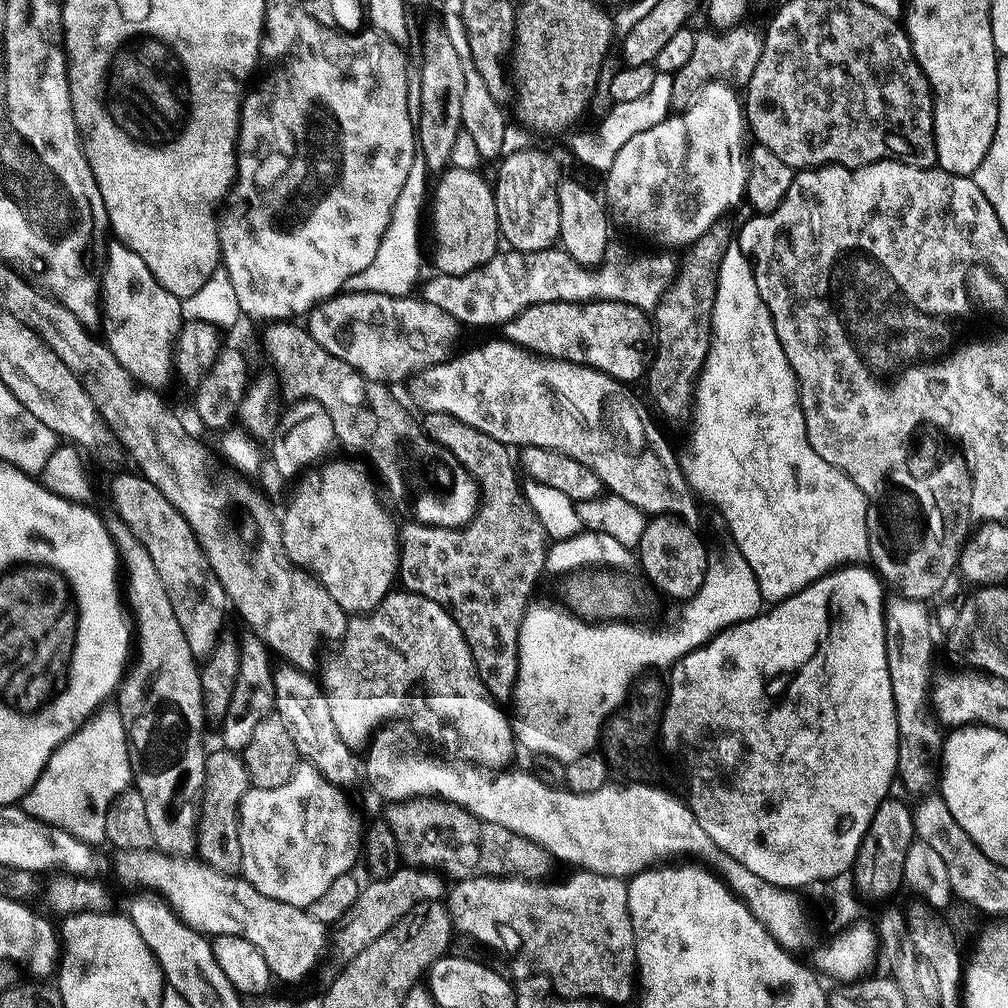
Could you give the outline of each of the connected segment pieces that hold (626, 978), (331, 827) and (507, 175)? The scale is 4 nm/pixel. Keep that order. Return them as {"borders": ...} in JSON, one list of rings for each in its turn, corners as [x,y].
{"borders":[[[[583,870],[573,873],[573,876],[556,880],[553,884],[539,884],[536,880],[524,880],[528,878],[519,875],[459,879],[446,896],[455,931],[471,936],[485,949],[497,948],[512,956],[512,968],[517,977],[547,976],[557,997],[589,1002],[609,1000],[612,1004],[624,1004],[631,998],[632,988],[634,992],[638,984],[636,935],[630,922],[628,885],[618,876],[603,876]]],[[[305,762],[297,763],[290,782],[282,782],[282,786],[274,786],[273,788],[249,787],[248,792],[240,803],[240,841],[242,842],[243,879],[249,880],[259,892],[266,894],[266,898],[274,898],[278,902],[286,902],[295,908],[308,909],[311,904],[318,902],[318,897],[334,883],[334,878],[347,876],[351,873],[353,865],[357,863],[358,857],[362,852],[360,829],[358,830],[356,826],[356,820],[351,808],[344,802],[344,796],[345,793],[322,777],[315,766]]],[[[510,152],[499,161],[500,173],[494,179],[503,243],[508,244],[511,251],[521,254],[547,252],[557,243],[560,235],[557,185],[554,180],[552,184],[552,176],[548,173],[548,160],[540,152]]]]}

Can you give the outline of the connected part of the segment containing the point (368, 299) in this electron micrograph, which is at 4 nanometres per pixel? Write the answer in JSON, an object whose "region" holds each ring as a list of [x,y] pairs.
{"region":[[[341,291],[331,296],[329,300],[315,304],[306,316],[306,329],[312,335],[314,342],[322,346],[335,358],[340,358],[347,365],[358,370],[368,380],[404,380],[431,366],[442,364],[449,359],[452,343],[456,335],[462,331],[461,325],[446,310],[438,310],[438,306],[431,304],[426,298],[415,300],[415,295],[391,296],[377,292],[350,292]]]}

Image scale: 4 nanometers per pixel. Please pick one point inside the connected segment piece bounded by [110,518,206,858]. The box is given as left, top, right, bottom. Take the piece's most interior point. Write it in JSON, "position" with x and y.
{"position":[161,701]}

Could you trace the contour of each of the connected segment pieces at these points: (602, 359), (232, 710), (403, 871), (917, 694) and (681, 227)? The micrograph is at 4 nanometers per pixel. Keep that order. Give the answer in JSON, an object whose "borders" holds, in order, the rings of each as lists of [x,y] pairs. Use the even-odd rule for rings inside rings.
{"borders":[[[[593,299],[593,304],[580,304],[581,302],[573,302],[570,300],[541,300],[538,304],[531,304],[526,310],[518,313],[513,320],[508,320],[502,326],[503,339],[517,344],[519,348],[527,348],[529,352],[550,360],[569,360],[572,364],[587,364],[590,368],[597,368],[599,372],[604,372],[608,376],[613,376],[614,379],[621,382],[629,382],[628,380],[636,380],[639,376],[643,377],[646,372],[646,352],[644,356],[644,332],[640,329],[641,309],[631,308],[629,304],[619,304],[616,300],[601,300]]],[[[248,634],[240,640],[240,665],[238,666],[238,682],[234,682],[234,698],[230,698],[229,709],[222,721],[219,732],[224,739],[224,747],[230,752],[243,753],[250,737],[266,717],[273,715],[275,706],[275,671],[273,657],[268,645],[260,641],[255,634]]],[[[402,866],[394,874],[373,879],[371,883],[365,885],[338,928],[341,957],[353,956],[358,954],[358,950],[370,946],[374,938],[386,934],[386,930],[393,928],[414,906],[422,902],[440,900],[446,892],[443,879],[445,880],[445,877],[436,870],[421,866]]],[[[892,598],[887,601],[886,611],[884,614],[884,637],[886,638],[886,666],[890,670],[890,700],[894,705],[894,716],[896,712],[896,728],[900,731],[900,749],[896,752],[896,757],[894,757],[894,763],[896,766],[896,771],[898,773],[899,783],[904,783],[904,788],[912,796],[918,796],[917,798],[924,798],[929,795],[937,787],[938,784],[938,768],[936,768],[932,763],[939,761],[942,756],[942,732],[940,736],[940,731],[942,731],[941,725],[938,723],[937,717],[934,715],[933,705],[930,703],[930,683],[928,684],[928,679],[931,678],[932,672],[932,620],[928,617],[928,607],[927,603],[918,600],[906,600],[903,598]]],[[[723,79],[708,81],[707,84],[703,85],[703,87],[699,89],[698,95],[700,95],[700,97],[698,97],[697,100],[695,97],[695,99],[693,99],[691,103],[689,103],[687,108],[683,109],[683,111],[681,111],[679,114],[670,114],[668,117],[665,118],[665,120],[663,120],[662,122],[658,122],[656,126],[651,126],[650,130],[645,130],[640,134],[636,134],[634,138],[630,139],[630,142],[628,142],[626,146],[622,147],[622,150],[618,151],[617,156],[614,158],[613,165],[610,166],[610,168],[606,171],[606,178],[608,178],[608,181],[606,181],[604,184],[605,190],[608,191],[608,200],[606,196],[606,204],[607,204],[607,207],[610,209],[611,215],[615,217],[615,219],[617,216],[617,218],[620,219],[622,223],[629,224],[629,226],[632,227],[634,231],[641,232],[641,234],[644,236],[653,236],[653,238],[656,239],[658,243],[660,243],[657,245],[672,246],[668,244],[686,244],[686,246],[692,246],[695,244],[696,239],[699,236],[701,236],[702,234],[706,234],[706,230],[710,230],[710,226],[712,224],[723,221],[725,219],[724,215],[726,215],[727,212],[730,211],[731,208],[734,207],[735,204],[739,202],[739,200],[743,201],[745,199],[746,189],[748,187],[748,170],[749,170],[750,160],[749,160],[749,157],[746,155],[746,148],[744,152],[744,132],[746,136],[746,117],[744,114],[744,106],[743,106],[741,97],[738,95],[738,92],[736,96],[735,91],[737,92],[737,89],[733,87],[731,83],[725,82]]]]}

